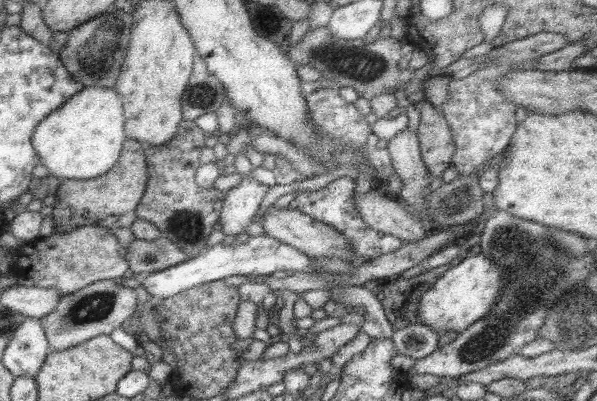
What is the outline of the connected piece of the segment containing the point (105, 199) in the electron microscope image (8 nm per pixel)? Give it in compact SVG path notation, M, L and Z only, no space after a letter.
M127 138L118 161L105 174L87 180L60 180L52 205L53 228L66 232L78 226L100 226L109 230L131 227L137 218L136 210L148 179L144 147L144 144Z

